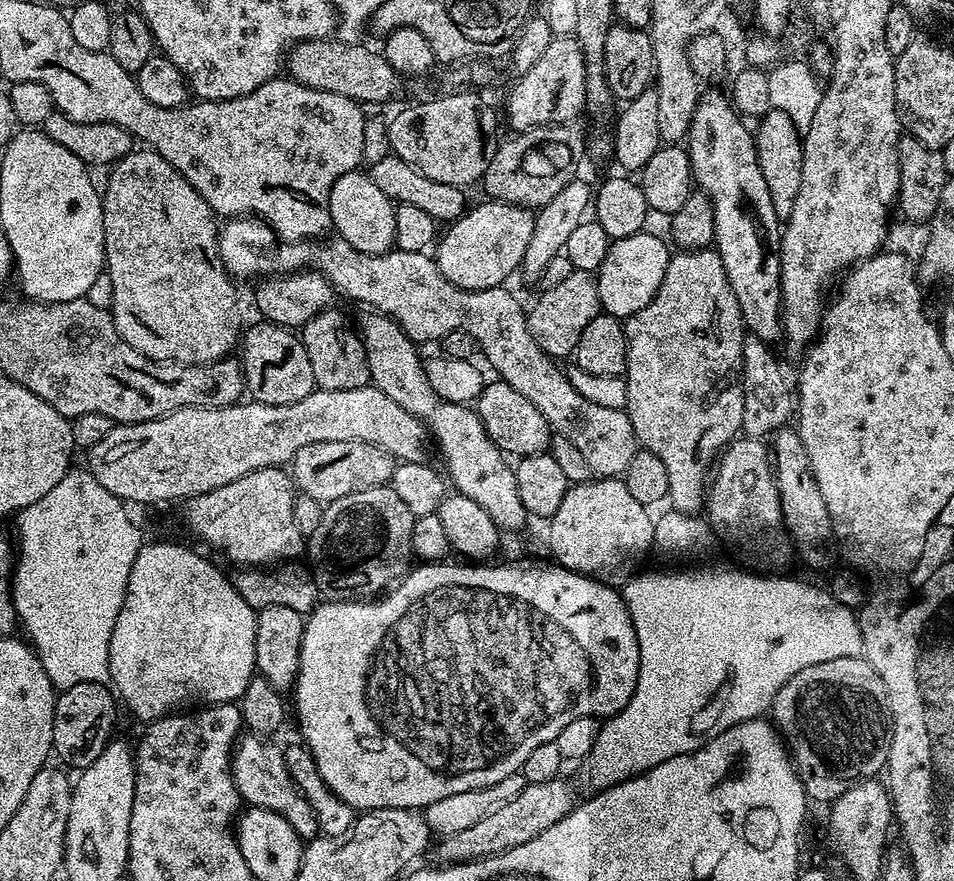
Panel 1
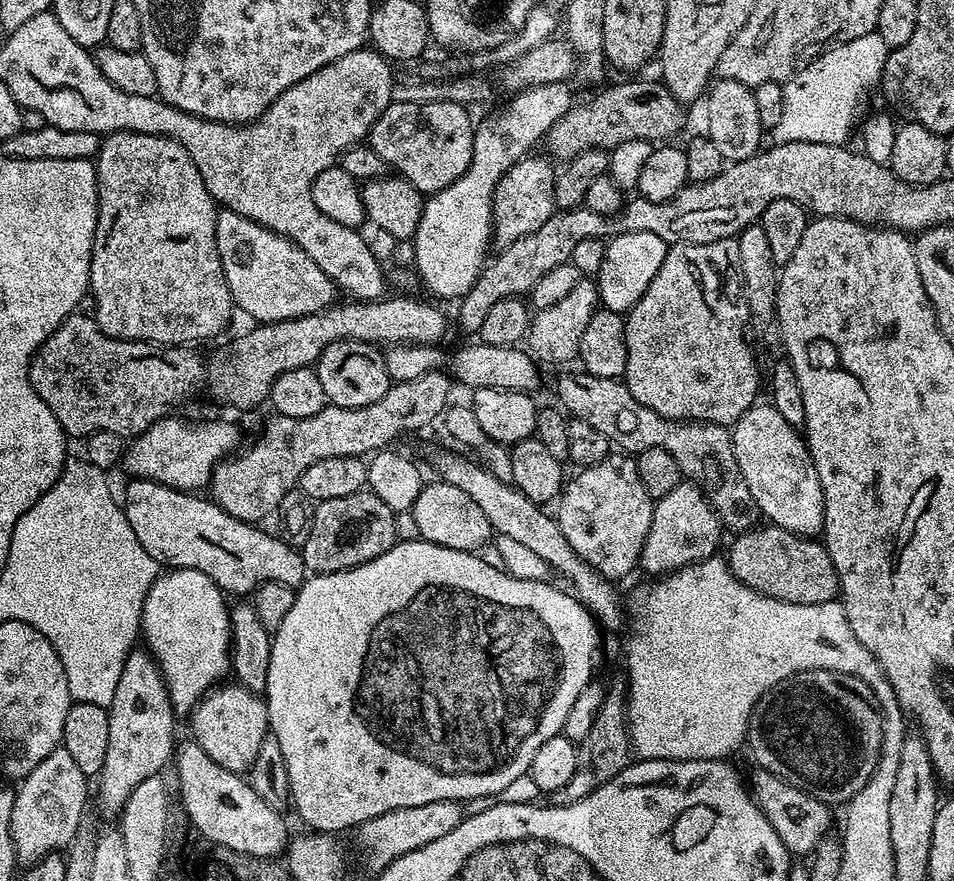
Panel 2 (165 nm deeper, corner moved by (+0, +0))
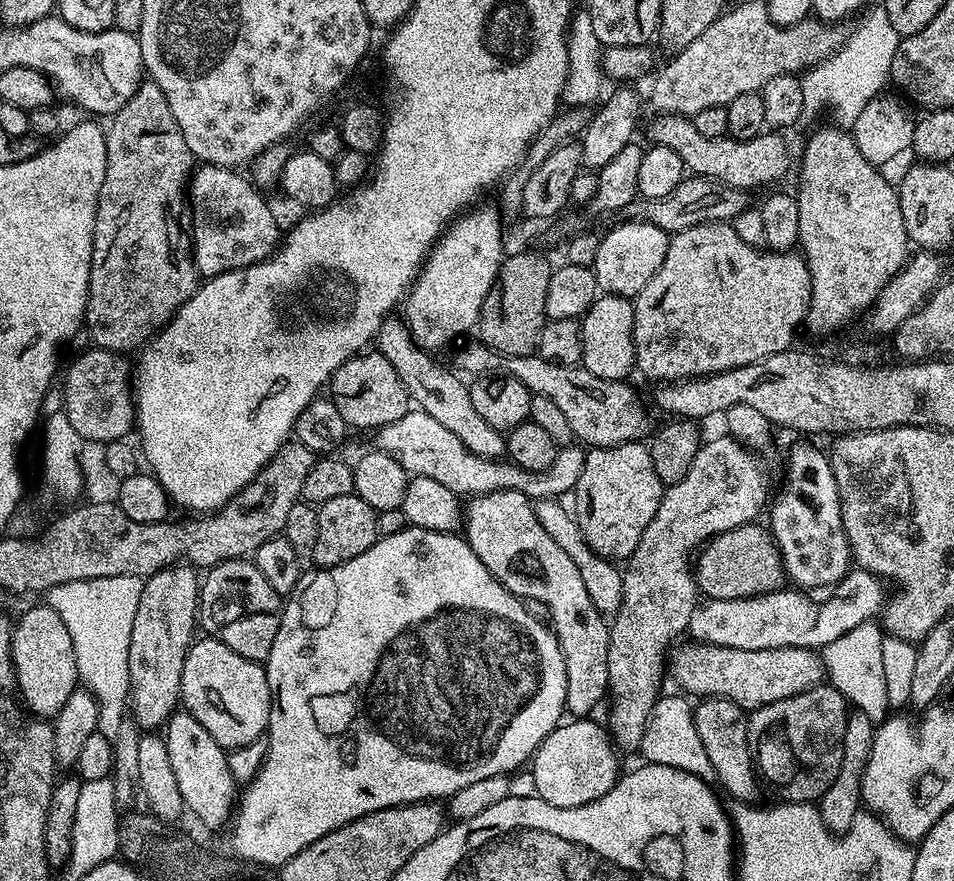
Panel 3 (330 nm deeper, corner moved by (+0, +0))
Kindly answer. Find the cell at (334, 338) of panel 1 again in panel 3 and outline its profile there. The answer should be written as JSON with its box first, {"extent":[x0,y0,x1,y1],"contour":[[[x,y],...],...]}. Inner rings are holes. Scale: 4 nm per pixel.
{"extent":[330,350,410,430],"contour":[[[365,350],[338,366],[330,381],[330,399],[352,430],[379,430],[390,422],[398,422],[398,418],[410,411],[410,397],[406,386],[402,386],[402,378],[398,378],[398,370],[394,370],[378,350]]]}

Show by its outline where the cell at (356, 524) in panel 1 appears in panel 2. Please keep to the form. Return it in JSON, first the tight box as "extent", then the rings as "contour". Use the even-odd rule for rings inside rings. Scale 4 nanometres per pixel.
{"extent":[302,490,398,574],"contour":[[[371,490],[319,501],[314,514],[314,526],[310,529],[310,538],[306,538],[302,549],[305,569],[312,574],[345,572],[348,568],[357,568],[386,554],[386,550],[390,550],[398,542],[394,530],[395,517],[396,513],[390,510],[390,506],[386,506],[386,502],[382,502],[382,498],[378,498]]]}

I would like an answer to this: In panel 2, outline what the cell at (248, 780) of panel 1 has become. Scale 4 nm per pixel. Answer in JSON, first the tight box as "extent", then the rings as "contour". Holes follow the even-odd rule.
{"extent":[190,683,270,774],"contour":[[[228,683],[213,688],[196,705],[190,716],[191,739],[202,746],[202,750],[206,750],[206,754],[210,754],[210,758],[222,766],[222,770],[244,774],[258,758],[258,750],[262,750],[262,738],[270,734],[268,706],[257,693],[246,690],[241,684]]]}

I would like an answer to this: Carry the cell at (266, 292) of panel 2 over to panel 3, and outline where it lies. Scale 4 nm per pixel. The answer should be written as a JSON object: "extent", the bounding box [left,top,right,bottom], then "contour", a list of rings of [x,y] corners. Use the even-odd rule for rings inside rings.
{"extent":[186,163,282,278],"contour":[[[201,163],[193,171],[186,195],[190,201],[190,235],[192,238],[192,257],[197,273],[201,277],[211,278],[220,272],[229,272],[235,268],[245,268],[268,259],[276,251],[282,240],[282,228],[276,225],[276,216],[272,208],[263,200],[261,189],[252,183],[247,175],[230,168],[220,168],[217,164]]]}

